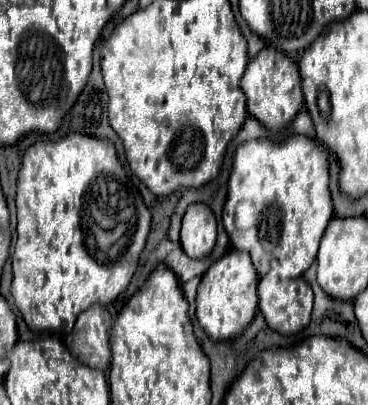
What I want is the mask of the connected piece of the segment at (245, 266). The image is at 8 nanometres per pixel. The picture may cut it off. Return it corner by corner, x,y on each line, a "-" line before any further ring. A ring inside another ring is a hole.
229,250
205,272
197,290
195,316
213,342
237,338
251,324
257,314
257,282
259,276
249,260
249,254
241,250

